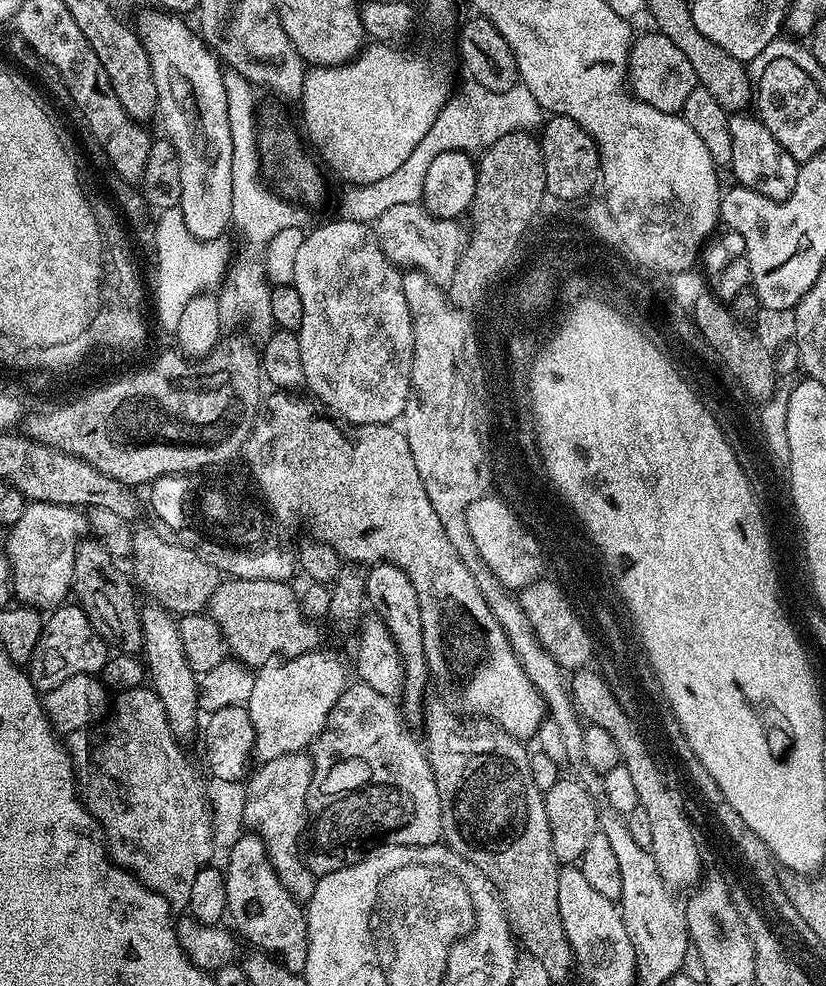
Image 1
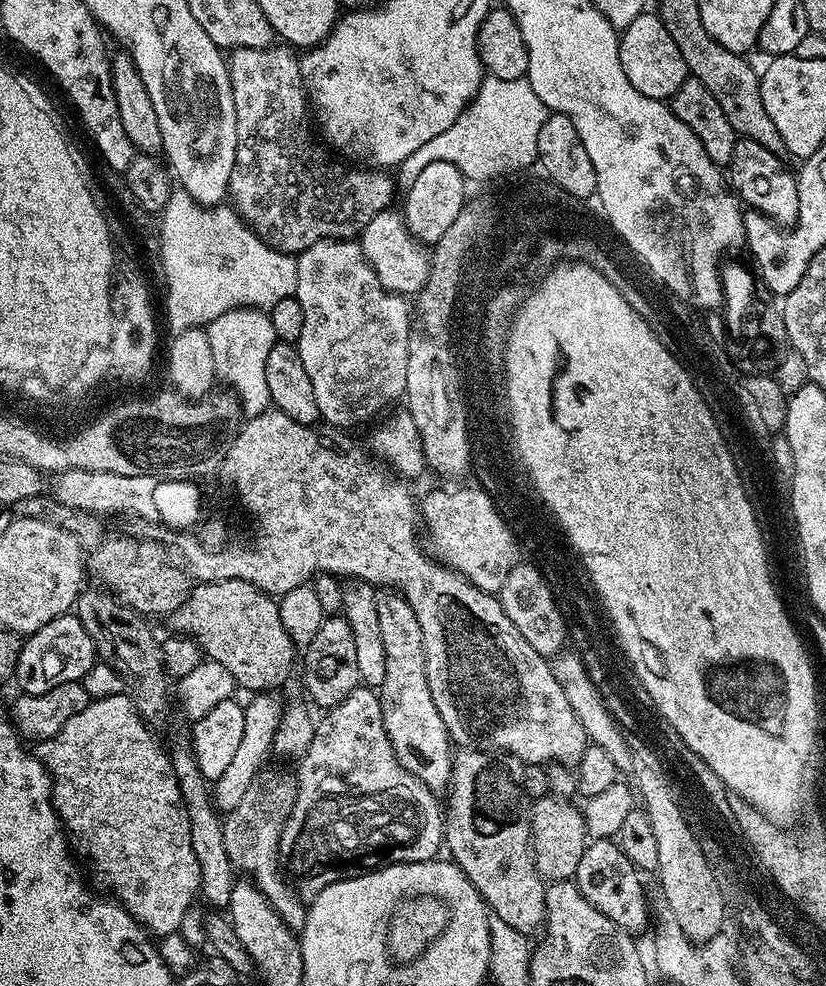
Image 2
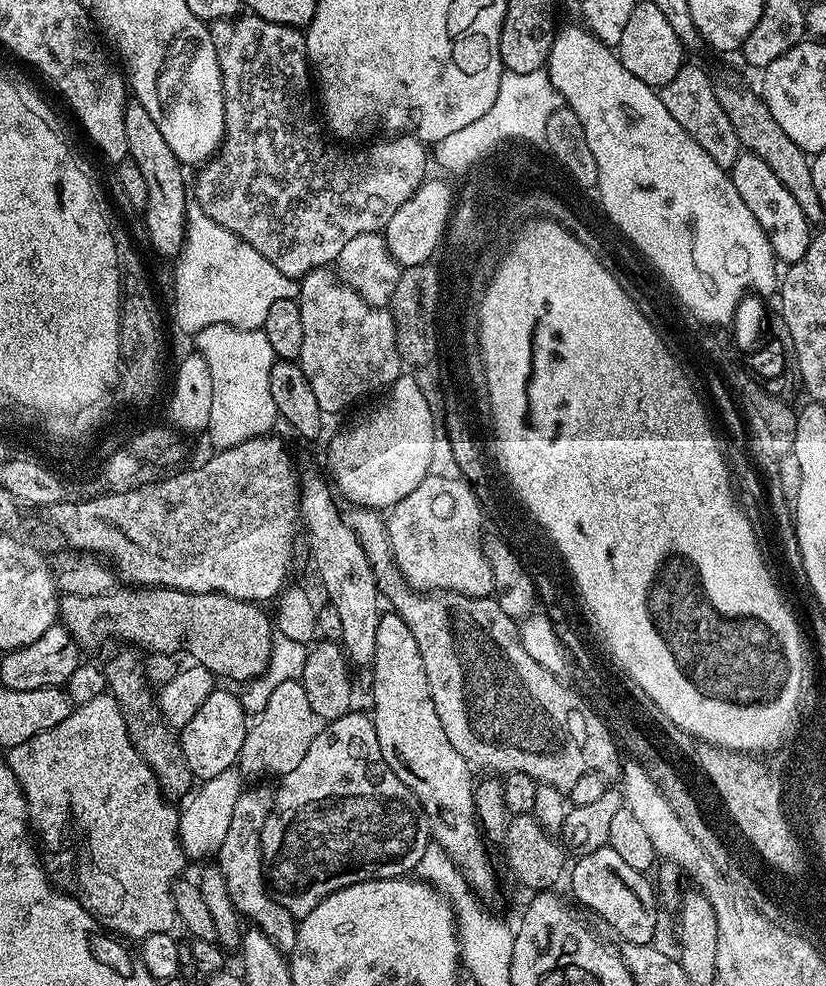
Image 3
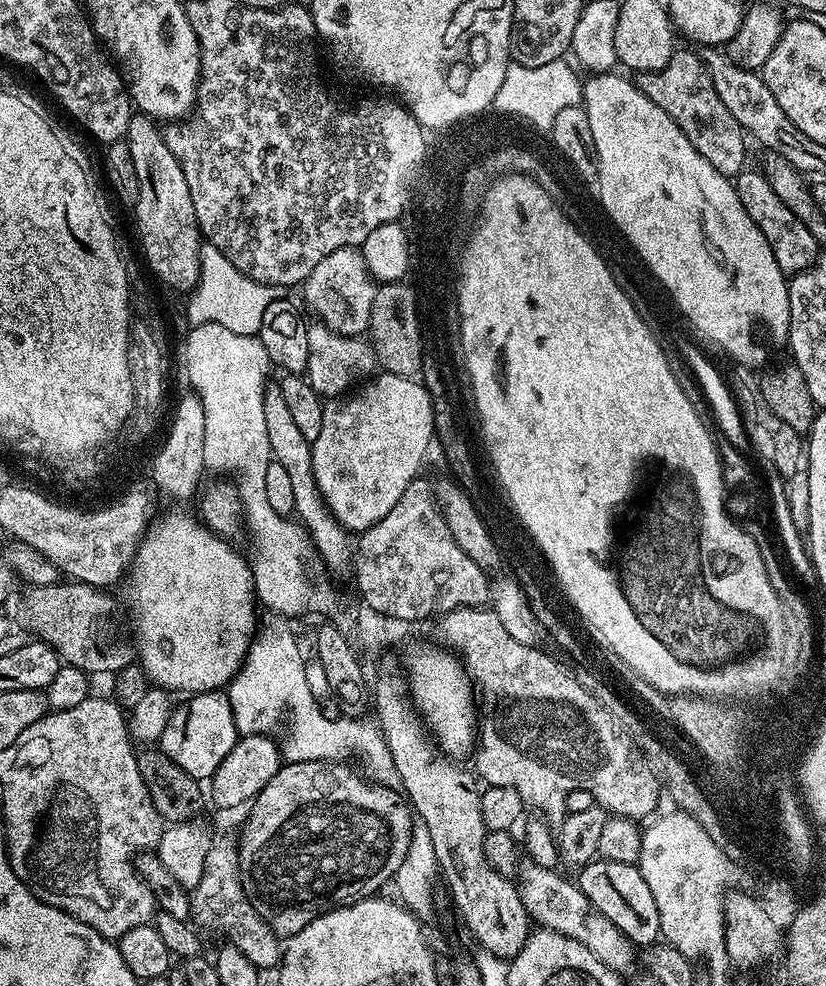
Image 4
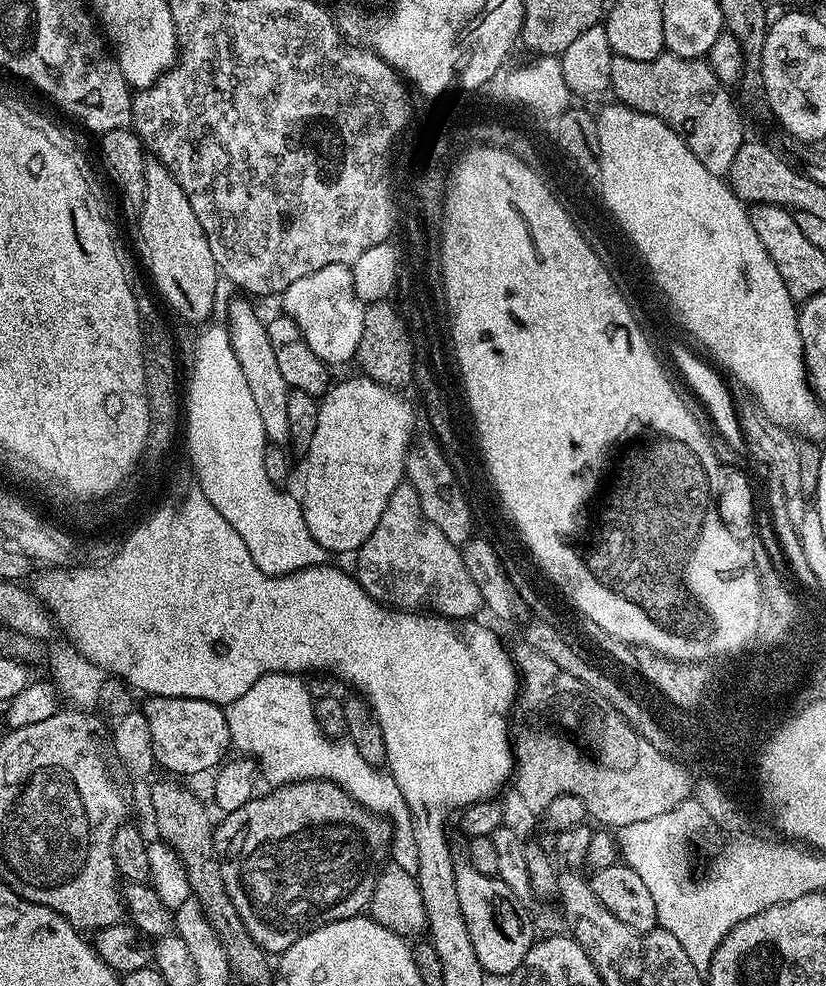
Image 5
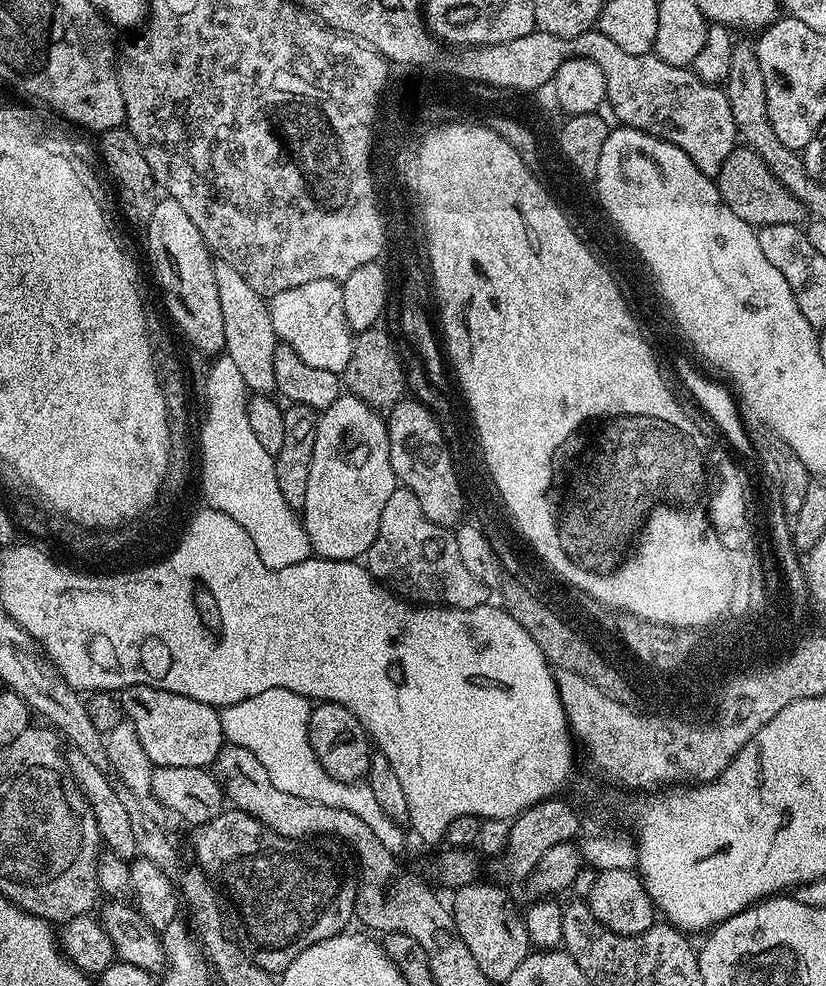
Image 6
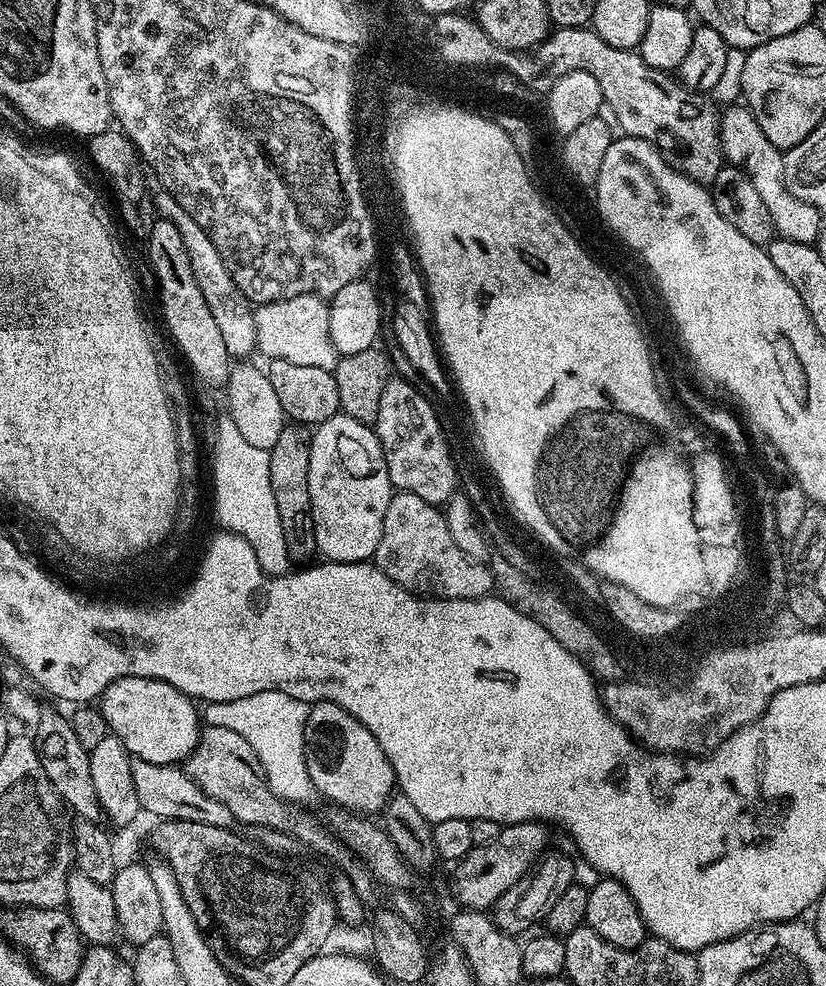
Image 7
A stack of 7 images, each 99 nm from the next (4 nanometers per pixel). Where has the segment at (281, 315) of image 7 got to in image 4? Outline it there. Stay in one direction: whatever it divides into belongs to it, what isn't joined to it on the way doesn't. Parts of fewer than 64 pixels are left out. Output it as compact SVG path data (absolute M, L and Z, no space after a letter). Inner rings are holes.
M343 248L334 250L334 254L322 258L322 262L310 270L302 285L303 303L308 303L316 311L315 319L325 324L331 332L363 337L368 332L370 310L374 310L377 287L377 281L368 272L362 252L356 248Z

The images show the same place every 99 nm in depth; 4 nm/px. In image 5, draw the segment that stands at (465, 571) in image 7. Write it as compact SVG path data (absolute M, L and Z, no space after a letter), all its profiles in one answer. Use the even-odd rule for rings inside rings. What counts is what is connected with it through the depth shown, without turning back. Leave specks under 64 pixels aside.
M401 482L394 490L394 494L390 494L390 502L386 502L386 510L382 510L382 518L378 518L378 526L374 526L374 534L370 534L370 538L366 538L364 545L355 553L354 559L356 559L354 575L362 586L362 590L366 590L366 594L370 594L370 598L380 601L385 606L391 606L397 610L415 610L421 614L449 616L452 620L467 620L475 617L476 611L481 611L484 599L482 594L478 594L478 586L474 586L474 578L470 578L470 570L466 570L461 549L452 544L450 538L446 538L446 534L442 534L442 530L438 530L438 526L434 526L434 522L430 522L426 518L426 514L422 514L420 499L414 486L410 483Z

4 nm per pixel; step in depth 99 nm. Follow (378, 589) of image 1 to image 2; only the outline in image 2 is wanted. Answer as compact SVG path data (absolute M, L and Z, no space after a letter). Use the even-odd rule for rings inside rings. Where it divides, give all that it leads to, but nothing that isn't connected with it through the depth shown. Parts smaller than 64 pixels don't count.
M380 588L376 594L378 622L382 643L386 650L386 678L378 689L382 706L382 722L394 746L394 754L410 774L414 774L434 793L440 794L448 787L452 776L453 745L430 698L430 682L426 678L426 654L422 642L422 626L418 626L418 614L410 610L410 602L392 588Z

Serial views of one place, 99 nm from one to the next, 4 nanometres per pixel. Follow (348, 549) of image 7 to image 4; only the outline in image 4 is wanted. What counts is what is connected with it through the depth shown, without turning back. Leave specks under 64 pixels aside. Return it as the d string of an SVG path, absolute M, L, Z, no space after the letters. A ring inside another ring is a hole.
M386 371L373 375L371 379L361 383L355 391L345 395L339 402L325 403L324 413L322 414L322 431L318 433L318 438L312 441L314 476L318 482L318 490L326 502L329 512L334 514L334 518L341 526L353 534L359 534L365 532L370 526L377 524L382 518L386 518L386 514L390 514L390 509L397 504L398 498L402 498L403 492L406 491L406 486L410 486L410 482L421 475L420 467L423 466L424 459L428 456L428 447L434 444L434 414L431 396L419 379L410 376L399 376L393 372Z

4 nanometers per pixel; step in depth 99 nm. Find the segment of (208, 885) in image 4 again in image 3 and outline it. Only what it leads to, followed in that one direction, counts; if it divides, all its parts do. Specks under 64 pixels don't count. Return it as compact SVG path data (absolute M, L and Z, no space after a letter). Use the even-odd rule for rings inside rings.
M248 788L241 791L238 802L234 805L234 814L230 817L230 827L226 830L226 838L222 838L222 846L218 853L218 866L222 870L222 878L226 878L226 886L230 886L230 898L237 912L245 921L260 927L278 946L278 950L290 954L298 938L297 917L286 910L272 895L264 874L264 859L260 853L260 835L264 820L272 812L274 792L268 788Z

